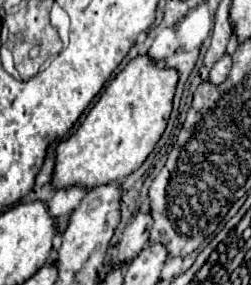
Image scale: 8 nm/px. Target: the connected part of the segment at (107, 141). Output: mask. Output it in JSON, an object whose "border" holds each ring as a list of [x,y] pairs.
{"border":[[[149,56],[133,58],[105,88],[97,104],[89,110],[81,126],[67,142],[55,148],[55,168],[51,184],[55,188],[95,188],[123,182],[135,172],[155,148],[165,132],[177,84],[177,70],[159,70]]]}

